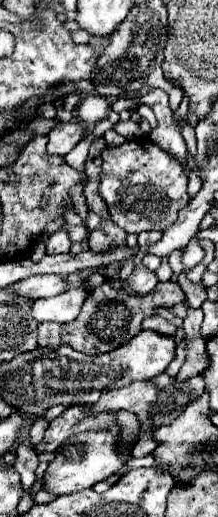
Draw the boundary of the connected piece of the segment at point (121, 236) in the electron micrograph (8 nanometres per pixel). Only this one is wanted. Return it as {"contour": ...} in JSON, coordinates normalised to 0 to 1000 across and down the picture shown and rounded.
{"contour":[[[505,422],[468,426],[459,441],[413,449],[413,480],[422,487],[477,487],[505,484],[523,472],[560,472],[578,468],[578,449],[560,441],[541,441]]]}

